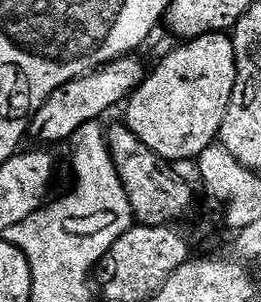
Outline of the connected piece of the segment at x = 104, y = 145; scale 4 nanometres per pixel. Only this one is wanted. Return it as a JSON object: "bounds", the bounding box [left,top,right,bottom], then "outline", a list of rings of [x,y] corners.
{"bounds":[55,119,130,235],"outline":[[[100,119],[91,120],[84,123],[77,129],[74,133],[71,144],[74,145],[73,148],[73,190],[61,194],[55,202],[59,205],[59,210],[61,206],[69,206],[67,208],[67,217],[74,219],[79,222],[79,228],[77,232],[83,234],[94,235],[102,231],[105,226],[104,223],[99,222],[89,222],[105,213],[113,214],[115,216],[121,214],[123,216],[130,215],[130,205],[128,196],[124,190],[122,180],[119,176],[118,167],[115,163],[113,155],[109,151],[108,135],[106,125],[103,124]]]}

